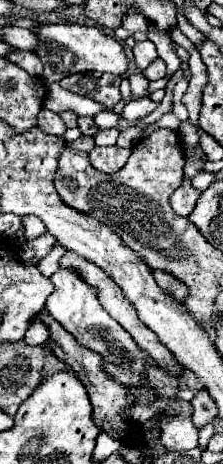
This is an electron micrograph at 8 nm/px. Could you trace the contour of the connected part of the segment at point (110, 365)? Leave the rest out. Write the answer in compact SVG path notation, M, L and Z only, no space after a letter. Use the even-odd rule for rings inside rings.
M58 267L58 271L56 271L50 279L52 279L52 283L54 283L54 291L52 291L50 299L46 301L48 313L50 313L62 327L66 327L66 331L72 333L72 335L78 339L78 343L82 343L84 347L100 353L102 359L106 361L106 371L108 371L118 383L122 383L122 385L126 385L126 387L132 387L132 385L138 385L138 383L150 387L150 385L146 383L146 377L142 375L144 363L146 363L146 359L148 359L148 353L142 351L142 349L134 343L134 339L130 337L130 333L124 331L124 329L120 327L120 323L118 323L116 319L112 319L106 309L102 309L102 305L100 305L100 301L98 301L98 291L94 291L94 287L90 287L90 285L80 277L80 273L74 271L72 267Z

